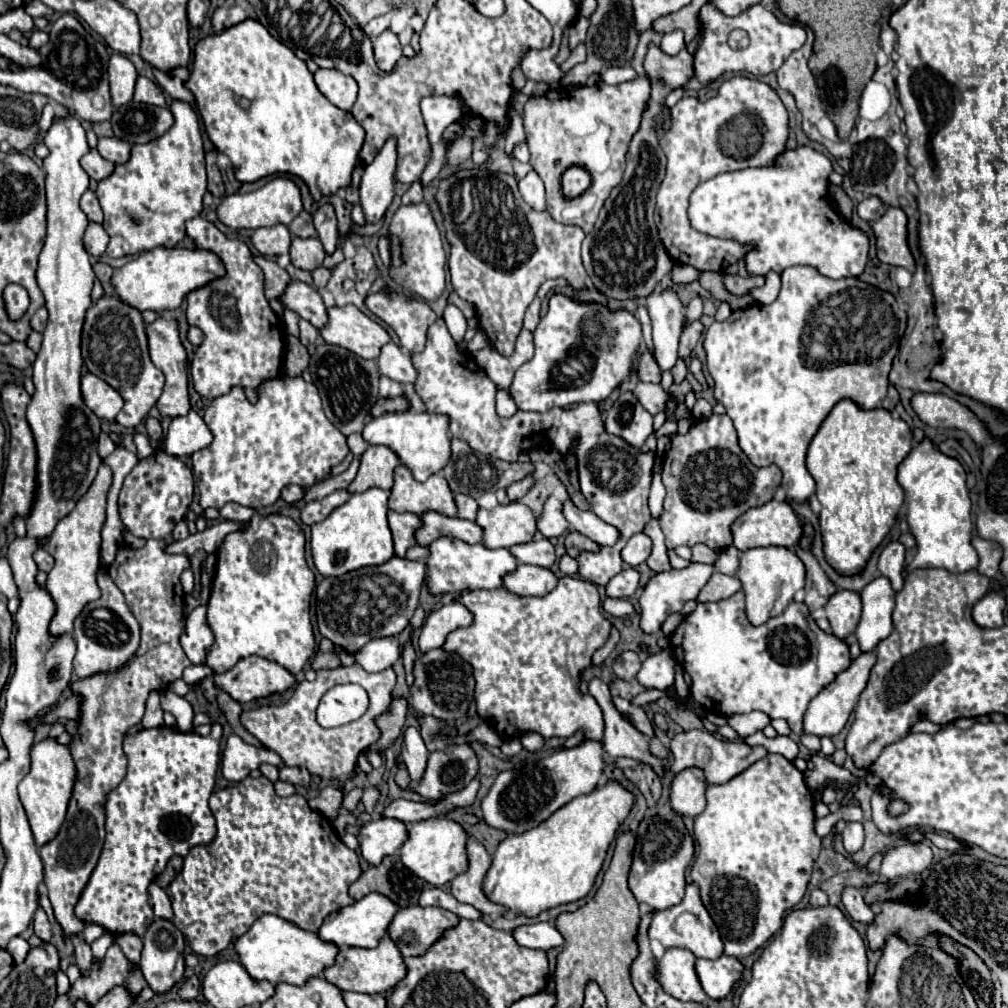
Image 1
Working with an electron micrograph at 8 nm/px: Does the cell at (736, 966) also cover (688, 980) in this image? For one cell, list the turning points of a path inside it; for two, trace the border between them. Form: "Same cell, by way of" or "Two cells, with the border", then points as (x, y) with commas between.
Two cells, with the border (698, 959), (695, 964), (695, 970), (701, 981), (701, 986), (709, 999)

